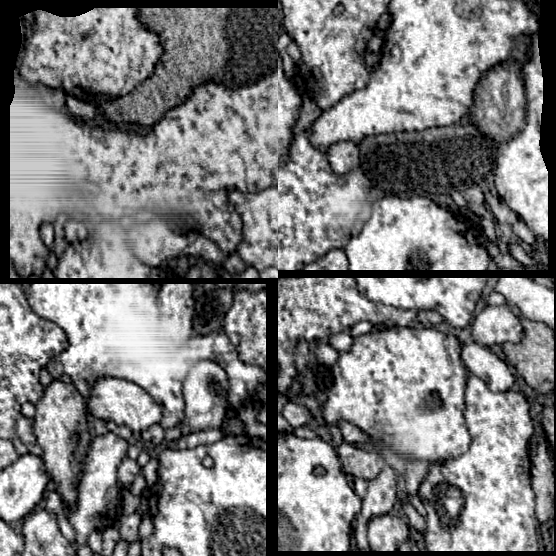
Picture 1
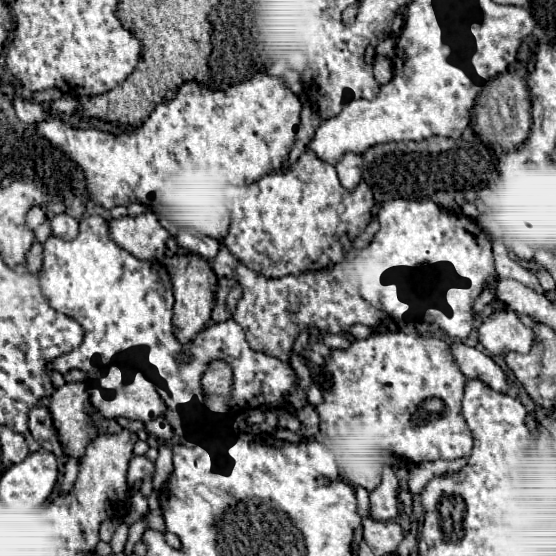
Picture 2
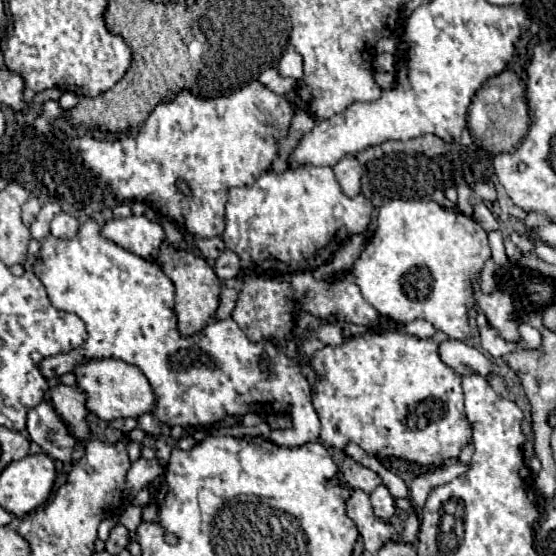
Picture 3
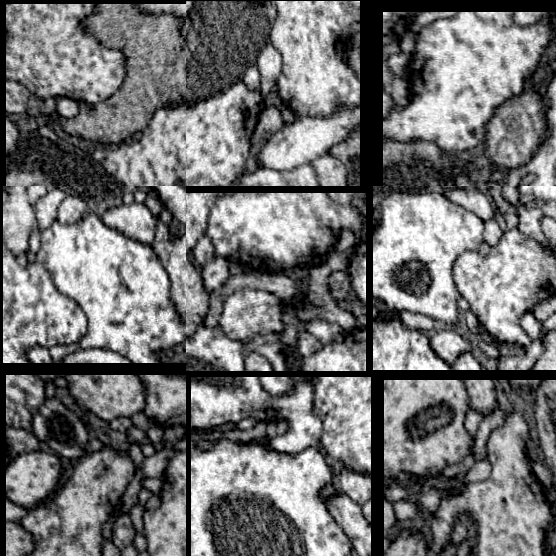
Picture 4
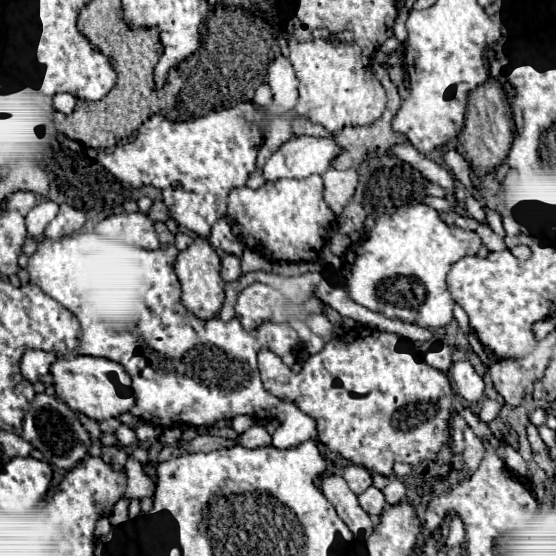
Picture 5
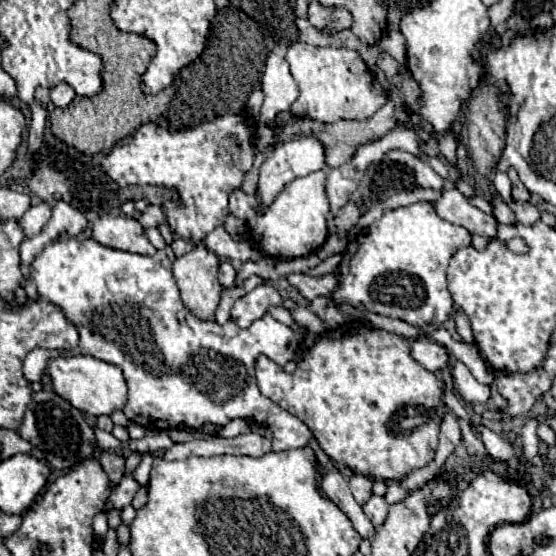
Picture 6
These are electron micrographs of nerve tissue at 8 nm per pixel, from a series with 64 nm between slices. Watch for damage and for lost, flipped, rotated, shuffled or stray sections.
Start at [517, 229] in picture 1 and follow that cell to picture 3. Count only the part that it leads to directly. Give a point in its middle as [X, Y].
[550, 234]

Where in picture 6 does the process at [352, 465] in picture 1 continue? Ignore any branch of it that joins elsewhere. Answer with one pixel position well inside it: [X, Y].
[362, 486]

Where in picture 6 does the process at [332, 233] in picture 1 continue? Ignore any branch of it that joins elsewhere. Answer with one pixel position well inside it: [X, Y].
[296, 225]

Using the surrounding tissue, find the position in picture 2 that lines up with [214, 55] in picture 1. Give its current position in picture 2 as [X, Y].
[204, 47]

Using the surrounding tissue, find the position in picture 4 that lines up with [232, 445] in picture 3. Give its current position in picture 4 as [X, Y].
[234, 446]

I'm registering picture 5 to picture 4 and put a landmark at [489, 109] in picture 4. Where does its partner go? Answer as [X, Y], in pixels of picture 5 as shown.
[464, 96]

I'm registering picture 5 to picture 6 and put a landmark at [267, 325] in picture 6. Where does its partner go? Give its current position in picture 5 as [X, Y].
[272, 326]

